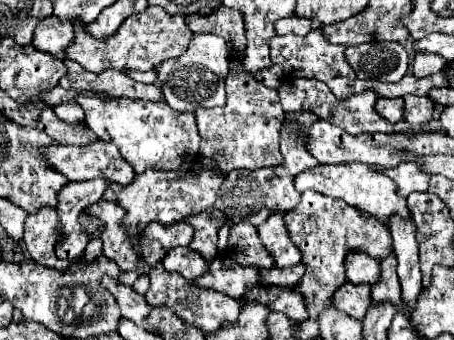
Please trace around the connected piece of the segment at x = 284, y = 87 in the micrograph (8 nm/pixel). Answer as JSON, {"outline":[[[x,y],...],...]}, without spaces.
{"outline":[[[285,79],[279,85],[277,93],[279,93],[285,113],[309,111],[309,113],[315,113],[319,119],[325,119],[333,125],[343,125],[345,131],[351,135],[361,135],[361,133],[387,133],[387,135],[391,135],[393,133],[393,125],[387,123],[383,117],[379,117],[375,111],[377,95],[373,91],[365,91],[361,95],[351,95],[351,97],[339,101],[331,93],[331,89],[317,79]]]}

